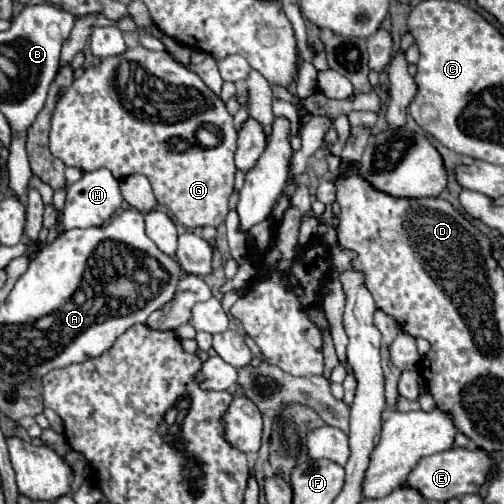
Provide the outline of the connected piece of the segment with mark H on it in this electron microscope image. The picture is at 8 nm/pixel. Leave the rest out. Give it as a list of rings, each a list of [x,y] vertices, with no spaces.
[[[97,169],[85,173],[77,183],[67,187],[67,203],[63,207],[63,229],[73,227],[97,227],[103,225],[123,203],[123,195],[119,191],[119,181],[113,177],[109,169]]]

